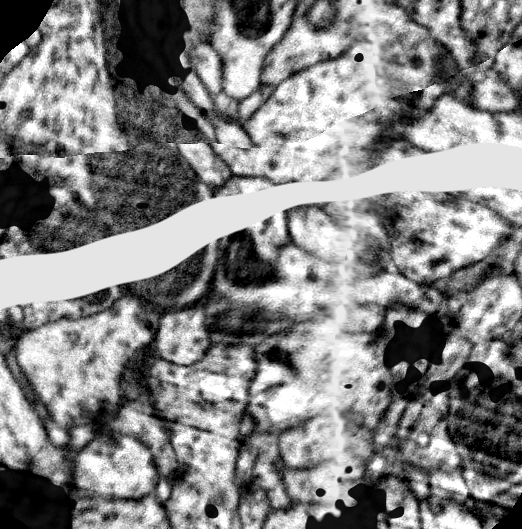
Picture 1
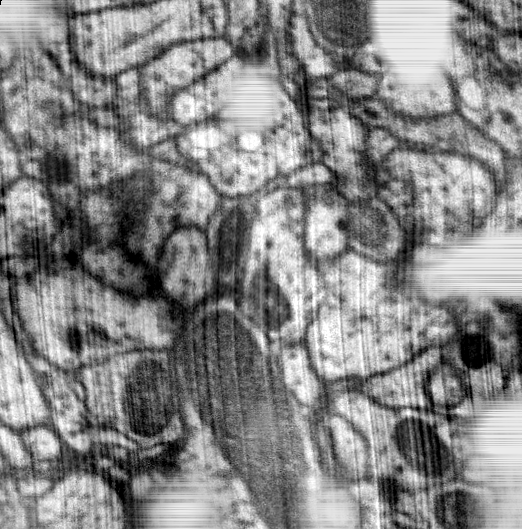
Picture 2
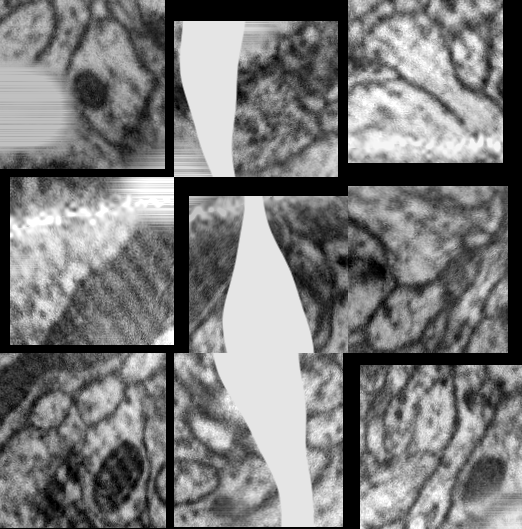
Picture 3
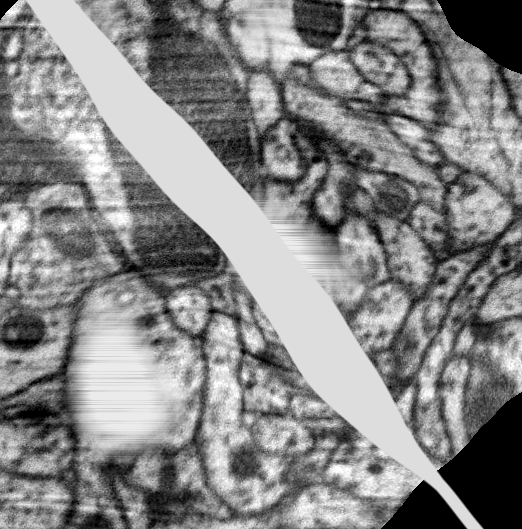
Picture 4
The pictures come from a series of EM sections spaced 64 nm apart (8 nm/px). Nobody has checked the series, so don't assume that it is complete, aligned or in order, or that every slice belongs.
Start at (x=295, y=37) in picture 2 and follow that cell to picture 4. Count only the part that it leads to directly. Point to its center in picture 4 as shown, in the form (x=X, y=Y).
(x=451, y=387)

